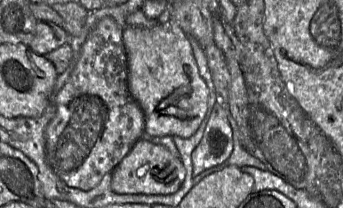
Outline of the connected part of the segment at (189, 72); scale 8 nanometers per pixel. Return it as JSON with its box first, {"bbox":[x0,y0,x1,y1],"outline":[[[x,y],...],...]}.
{"bbox":[123,23,209,137],"outline":[[[169,23],[153,28],[127,26],[123,31],[123,43],[127,55],[128,90],[144,113],[144,132],[151,136],[191,137],[205,117],[209,90],[199,73],[188,36],[179,27],[169,26]]]}

